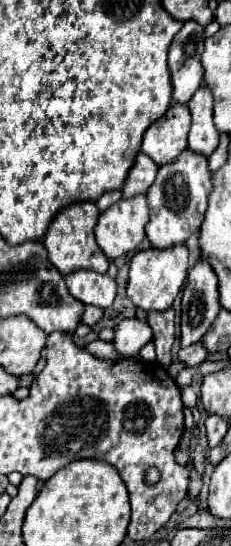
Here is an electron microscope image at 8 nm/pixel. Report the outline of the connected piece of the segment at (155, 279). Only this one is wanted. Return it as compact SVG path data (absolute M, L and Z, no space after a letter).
M186 244L170 248L148 248L140 250L130 260L130 278L128 278L128 298L142 310L168 310L184 286L188 274L188 248Z

